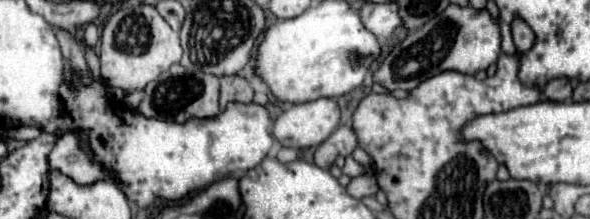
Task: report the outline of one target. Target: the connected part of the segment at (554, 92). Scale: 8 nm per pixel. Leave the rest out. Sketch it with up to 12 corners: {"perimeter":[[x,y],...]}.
{"perimeter":[[555,78],[543,88],[545,98],[563,102],[571,98],[569,78]]}

